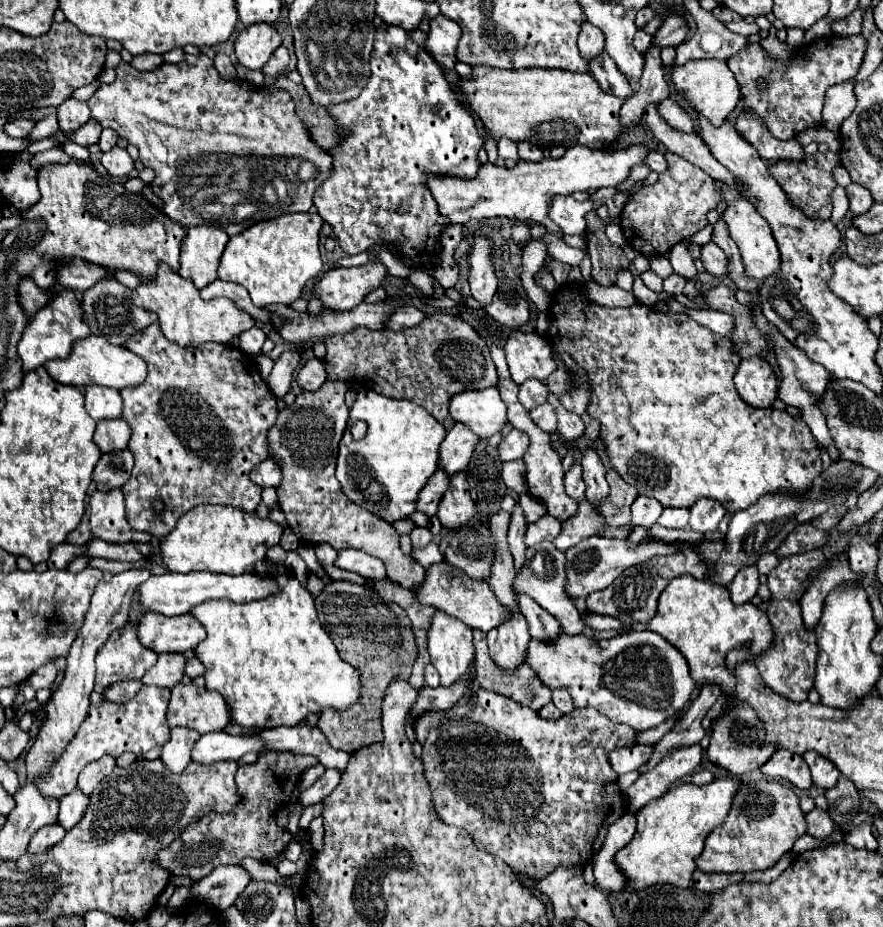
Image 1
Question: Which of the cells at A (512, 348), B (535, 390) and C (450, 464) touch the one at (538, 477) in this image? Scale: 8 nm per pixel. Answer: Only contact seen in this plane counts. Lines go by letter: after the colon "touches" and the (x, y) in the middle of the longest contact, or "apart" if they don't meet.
A: touches (508, 369)
B: touches (520, 401)
C: apart

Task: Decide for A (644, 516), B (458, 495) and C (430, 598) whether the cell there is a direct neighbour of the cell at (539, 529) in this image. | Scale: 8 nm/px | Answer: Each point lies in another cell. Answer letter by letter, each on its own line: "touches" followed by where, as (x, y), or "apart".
A: apart
B: apart
C: apart

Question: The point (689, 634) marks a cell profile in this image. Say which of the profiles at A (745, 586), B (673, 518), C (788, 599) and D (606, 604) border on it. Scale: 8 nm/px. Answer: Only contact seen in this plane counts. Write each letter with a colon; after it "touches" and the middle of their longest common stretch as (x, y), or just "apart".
A: touches (733, 602)
B: apart
C: touches (772, 632)
D: touches (666, 586)

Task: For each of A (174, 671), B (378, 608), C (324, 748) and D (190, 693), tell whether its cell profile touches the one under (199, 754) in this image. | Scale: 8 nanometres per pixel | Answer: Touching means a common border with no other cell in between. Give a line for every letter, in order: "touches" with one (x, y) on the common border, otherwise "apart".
A: apart
B: apart
C: touches (258, 738)
D: touches (211, 732)

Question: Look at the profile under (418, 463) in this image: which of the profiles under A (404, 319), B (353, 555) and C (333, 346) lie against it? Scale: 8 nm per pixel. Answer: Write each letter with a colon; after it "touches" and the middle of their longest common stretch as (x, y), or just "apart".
A: apart
B: apart
C: touches (409, 401)

